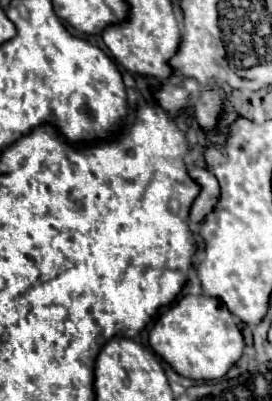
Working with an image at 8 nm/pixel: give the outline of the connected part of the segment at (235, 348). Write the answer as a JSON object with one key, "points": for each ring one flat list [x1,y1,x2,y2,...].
{"points":[[181,296,171,308,167,308,155,322,149,334,151,348,181,376,193,380,217,380,241,358,245,340,229,314,227,306,219,298,211,296]]}

